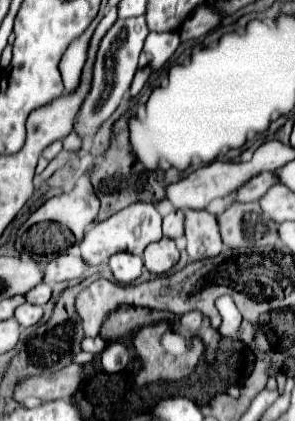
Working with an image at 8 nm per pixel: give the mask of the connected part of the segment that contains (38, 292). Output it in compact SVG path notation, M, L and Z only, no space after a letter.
M40 283L30 293L26 293L26 299L34 305L46 305L50 297L52 297L52 287L48 283Z

